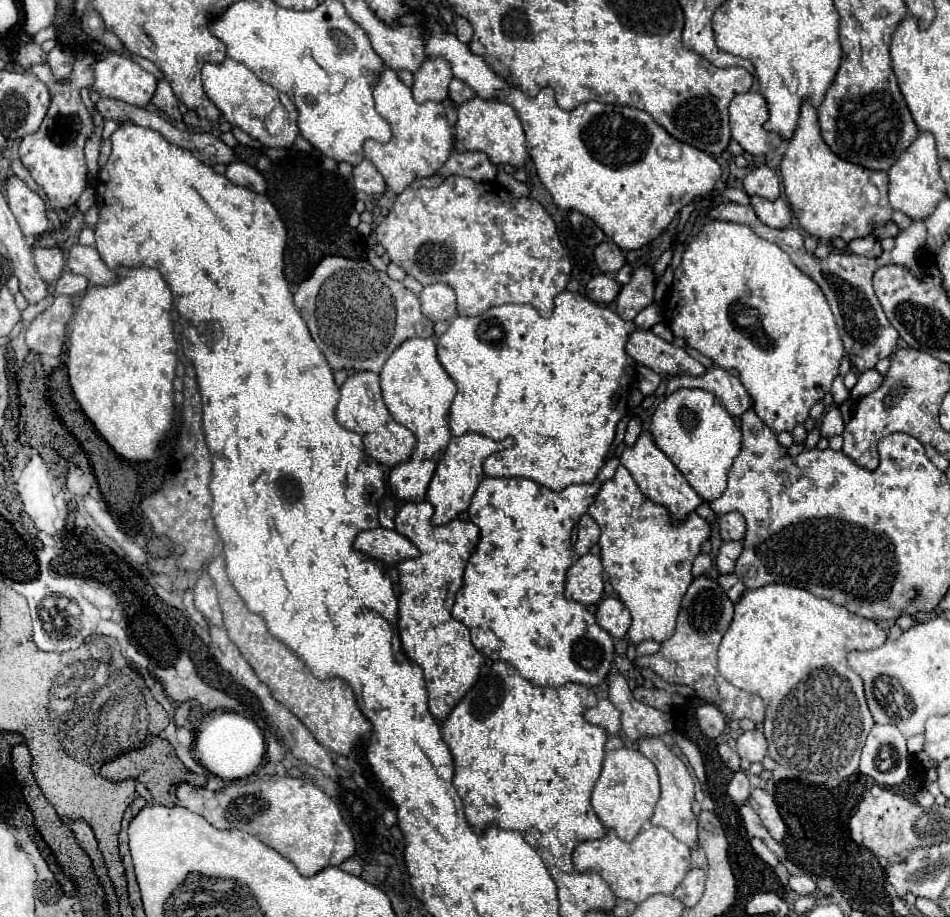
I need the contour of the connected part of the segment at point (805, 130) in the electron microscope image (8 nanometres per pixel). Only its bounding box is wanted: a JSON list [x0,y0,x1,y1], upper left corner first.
[780,102,894,244]

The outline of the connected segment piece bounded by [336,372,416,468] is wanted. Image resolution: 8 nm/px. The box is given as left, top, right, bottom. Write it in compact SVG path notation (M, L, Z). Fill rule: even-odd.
M354 372L344 386L340 388L340 402L336 406L336 420L346 430L352 430L362 436L364 450L378 460L382 466L398 466L402 462L408 462L412 456L412 450L416 446L416 436L402 424L398 424L388 408L384 406L378 374L376 372Z

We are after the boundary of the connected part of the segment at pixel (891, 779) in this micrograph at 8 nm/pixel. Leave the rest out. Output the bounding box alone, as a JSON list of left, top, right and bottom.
[858,724,908,786]

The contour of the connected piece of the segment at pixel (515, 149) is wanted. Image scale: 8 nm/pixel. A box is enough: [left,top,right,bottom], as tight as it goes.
[454,98,528,168]

